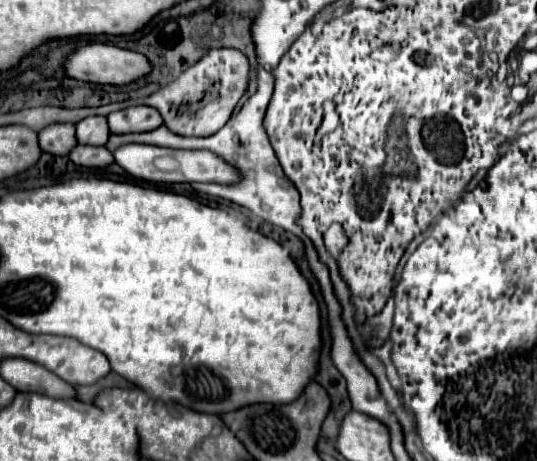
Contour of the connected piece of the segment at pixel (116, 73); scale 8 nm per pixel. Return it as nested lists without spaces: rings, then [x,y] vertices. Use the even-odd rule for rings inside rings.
[[[100,43],[80,47],[66,61],[66,73],[70,77],[88,83],[98,83],[98,85],[128,85],[146,77],[150,71],[152,71],[152,63],[142,53],[126,51],[114,45],[100,45]]]

